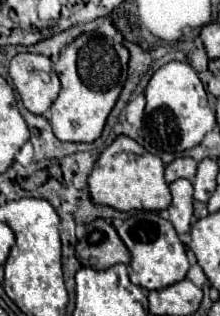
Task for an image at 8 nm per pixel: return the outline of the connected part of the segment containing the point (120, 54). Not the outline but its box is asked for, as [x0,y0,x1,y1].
[51,32,129,142]

